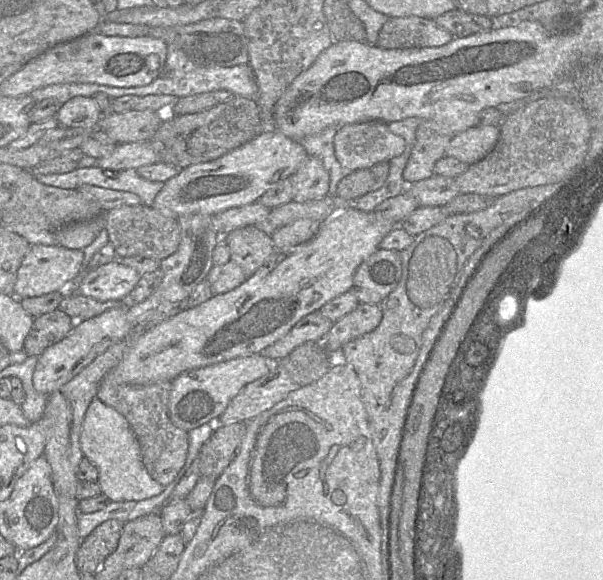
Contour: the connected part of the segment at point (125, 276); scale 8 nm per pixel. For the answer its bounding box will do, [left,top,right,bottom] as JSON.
[71,259,141,301]

